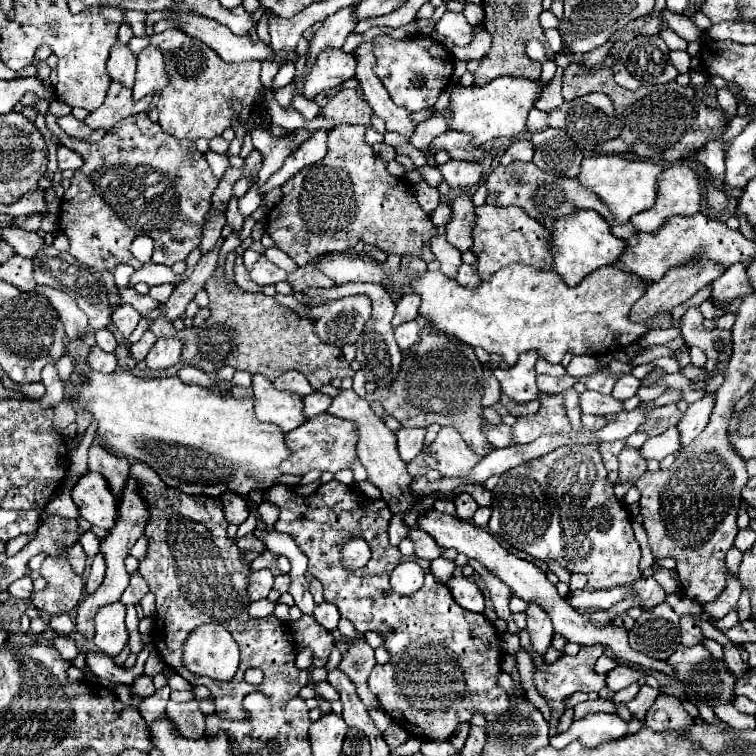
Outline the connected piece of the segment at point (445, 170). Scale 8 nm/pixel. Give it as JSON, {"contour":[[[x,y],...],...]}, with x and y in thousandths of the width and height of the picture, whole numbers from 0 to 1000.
{"contour":[[[595,212],[585,220],[579,220],[579,225],[585,228],[585,233],[595,243],[595,249],[608,249],[608,251],[630,249],[635,241],[635,233],[638,233],[638,222],[632,214]]]}

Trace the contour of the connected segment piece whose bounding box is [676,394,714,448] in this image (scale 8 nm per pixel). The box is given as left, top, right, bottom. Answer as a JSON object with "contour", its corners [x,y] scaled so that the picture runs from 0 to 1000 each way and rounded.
{"contour":[[[934,521],[931,526],[926,526],[923,532],[910,537],[907,548],[902,550],[902,556],[894,563],[899,571],[902,593],[907,593],[934,566],[942,537],[944,537],[944,521]]]}

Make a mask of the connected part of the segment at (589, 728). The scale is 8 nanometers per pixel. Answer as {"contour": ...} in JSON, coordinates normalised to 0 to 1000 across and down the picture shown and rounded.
{"contour":[[[780,944],[759,955],[746,971],[730,974],[728,987],[746,989],[757,979],[765,979],[772,987],[783,989],[796,981],[817,979],[823,974],[831,974],[831,952],[823,952],[817,944]]]}

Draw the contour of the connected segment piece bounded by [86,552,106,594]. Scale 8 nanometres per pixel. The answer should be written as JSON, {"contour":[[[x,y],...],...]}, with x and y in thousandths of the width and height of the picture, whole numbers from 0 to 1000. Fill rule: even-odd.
{"contour":[[[130,730],[127,738],[124,738],[124,743],[122,743],[119,762],[114,765],[114,783],[116,783],[116,786],[119,786],[119,780],[127,783],[127,778],[135,772],[135,767],[138,767],[138,754],[140,754],[140,749],[138,749],[138,735],[132,735],[132,730]]]}

